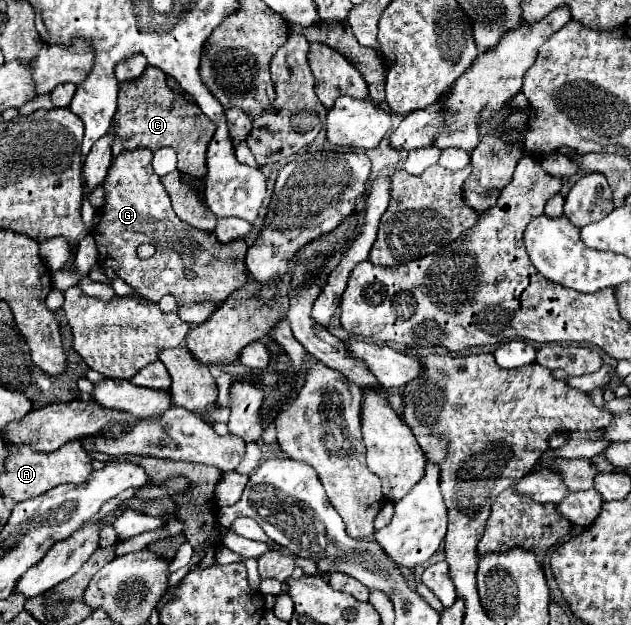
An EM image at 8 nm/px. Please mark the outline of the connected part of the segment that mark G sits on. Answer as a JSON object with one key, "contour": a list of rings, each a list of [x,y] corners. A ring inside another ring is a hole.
{"contour":[[[137,148],[123,152],[111,162],[105,178],[105,206],[99,212],[99,226],[93,232],[99,248],[99,266],[111,266],[121,280],[153,302],[159,302],[165,294],[173,294],[179,306],[195,306],[195,302],[215,302],[219,306],[233,290],[247,282],[247,244],[237,238],[223,246],[215,238],[215,232],[191,230],[171,210],[169,194],[161,178],[151,170],[151,158],[151,150]],[[145,242],[157,250],[149,260],[141,260],[135,252]],[[185,268],[191,268],[197,276],[187,280],[183,274]]]}

